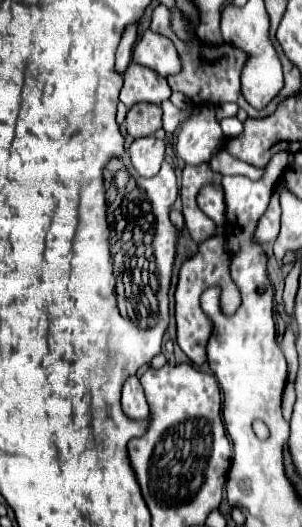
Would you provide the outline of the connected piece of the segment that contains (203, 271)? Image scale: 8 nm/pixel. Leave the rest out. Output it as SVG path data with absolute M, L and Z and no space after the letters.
M215 236L215 238L205 240L203 244L199 244L199 252L191 260L185 260L181 264L181 270L179 270L179 280L177 280L177 288L175 288L177 344L189 356L189 360L197 366L201 366L207 360L205 358L205 344L207 344L207 338L213 332L211 320L203 314L203 310L199 306L199 296L203 294L205 288L219 286L224 289L226 297L234 297L234 302L238 302L238 299L240 299L239 292L230 278L227 266L229 266L229 254L227 254L227 246L225 246L225 238Z

